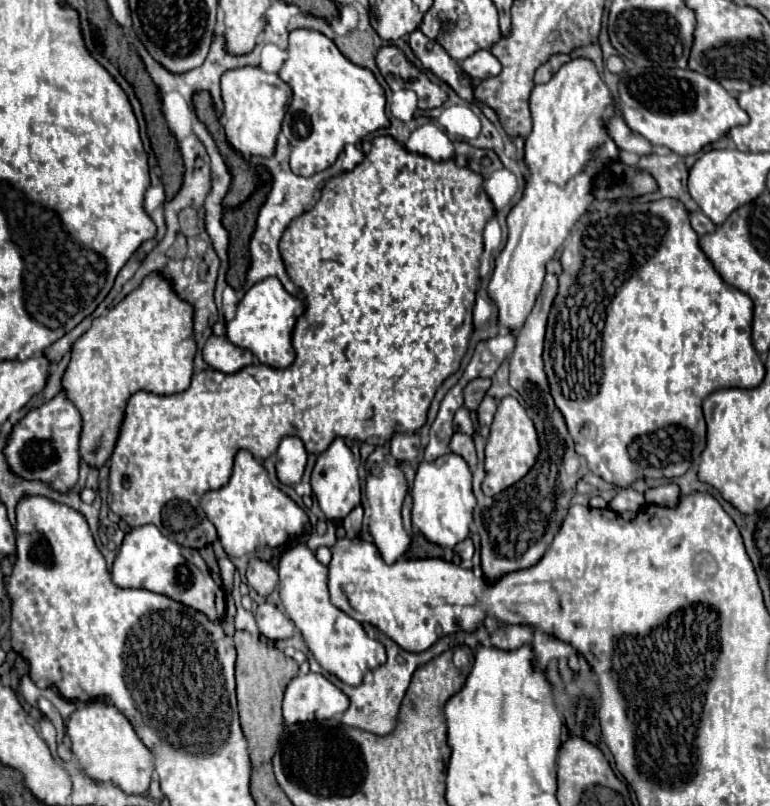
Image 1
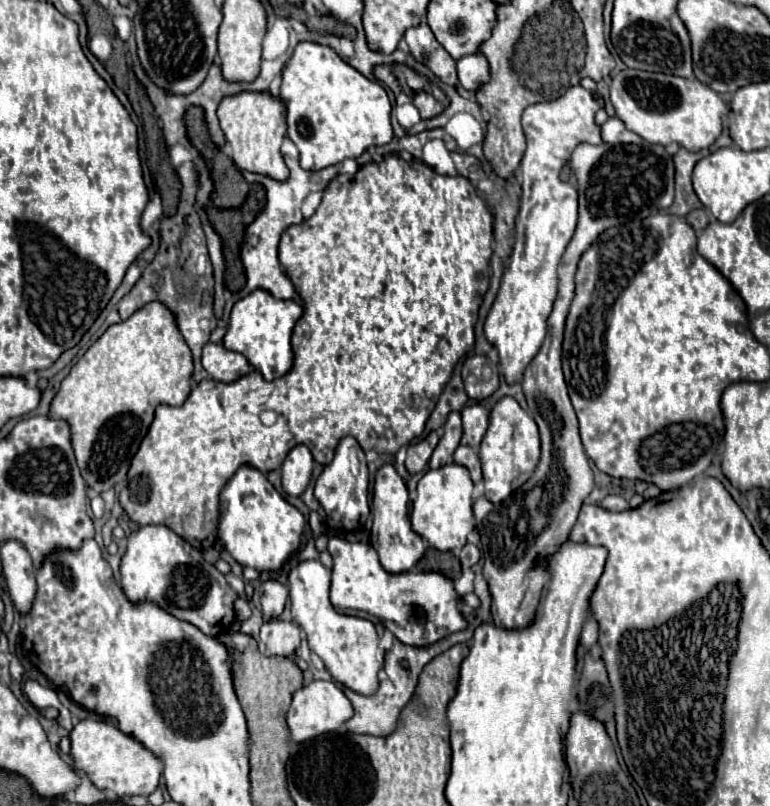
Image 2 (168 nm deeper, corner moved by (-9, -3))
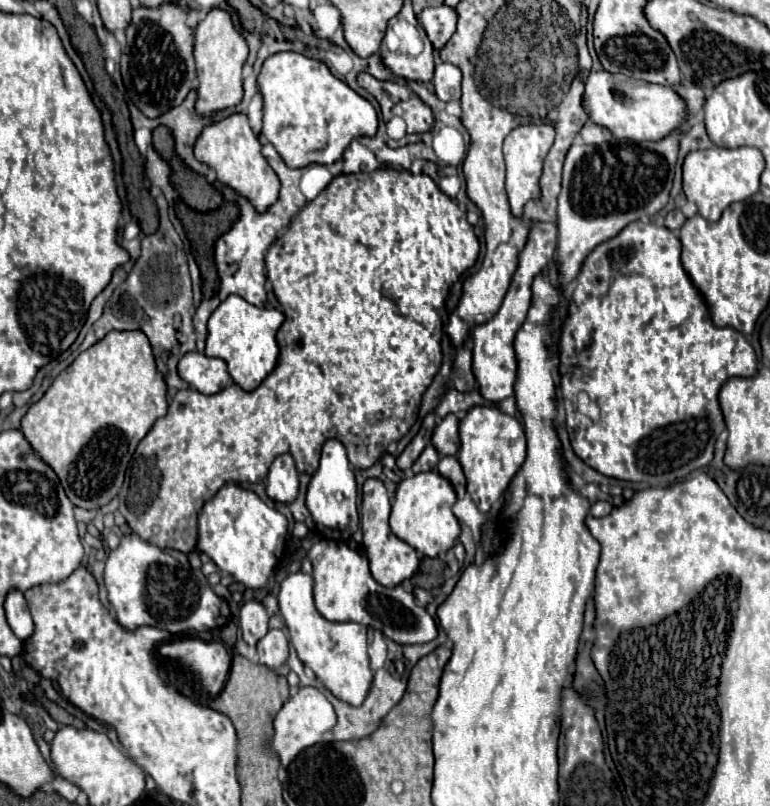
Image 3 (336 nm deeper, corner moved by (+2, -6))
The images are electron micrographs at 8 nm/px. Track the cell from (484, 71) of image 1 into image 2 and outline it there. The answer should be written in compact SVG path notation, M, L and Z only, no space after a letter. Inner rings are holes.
M470 54L470 56L462 56L456 62L456 70L458 70L458 82L464 90L478 90L478 86L482 86L482 82L486 82L486 78L490 78L490 70L486 70L486 58L482 58L482 54Z

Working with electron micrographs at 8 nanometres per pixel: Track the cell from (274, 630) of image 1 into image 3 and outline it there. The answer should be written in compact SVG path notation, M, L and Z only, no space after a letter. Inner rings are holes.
M269 629L269 633L257 643L259 663L277 669L289 657L289 641L281 629Z

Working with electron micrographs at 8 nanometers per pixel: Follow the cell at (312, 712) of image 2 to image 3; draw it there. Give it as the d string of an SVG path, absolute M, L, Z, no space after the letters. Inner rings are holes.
M301 687L297 695L289 697L289 701L279 709L275 715L275 735L273 735L273 749L277 751L281 765L289 765L299 751L311 747L321 741L323 733L335 727L335 709L327 701L327 697L315 687Z

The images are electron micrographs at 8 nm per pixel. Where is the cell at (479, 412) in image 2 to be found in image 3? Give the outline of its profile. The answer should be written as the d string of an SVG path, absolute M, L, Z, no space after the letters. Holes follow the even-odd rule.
M449 413L441 425L435 427L431 443L441 455L457 455L459 453L459 419L455 413Z

